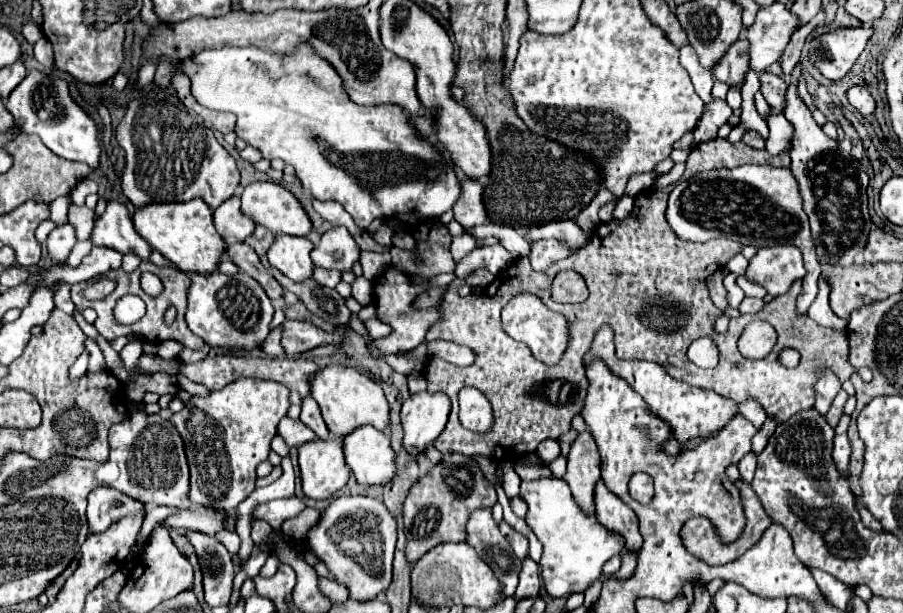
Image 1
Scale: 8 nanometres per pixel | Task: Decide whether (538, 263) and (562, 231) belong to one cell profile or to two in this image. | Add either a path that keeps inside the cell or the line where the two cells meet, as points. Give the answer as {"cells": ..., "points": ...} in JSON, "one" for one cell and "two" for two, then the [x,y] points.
{"cells":"two","points":[[531,242],[537,240],[550,239],[561,240],[561,242],[566,242],[571,248],[574,248],[576,251]]}

